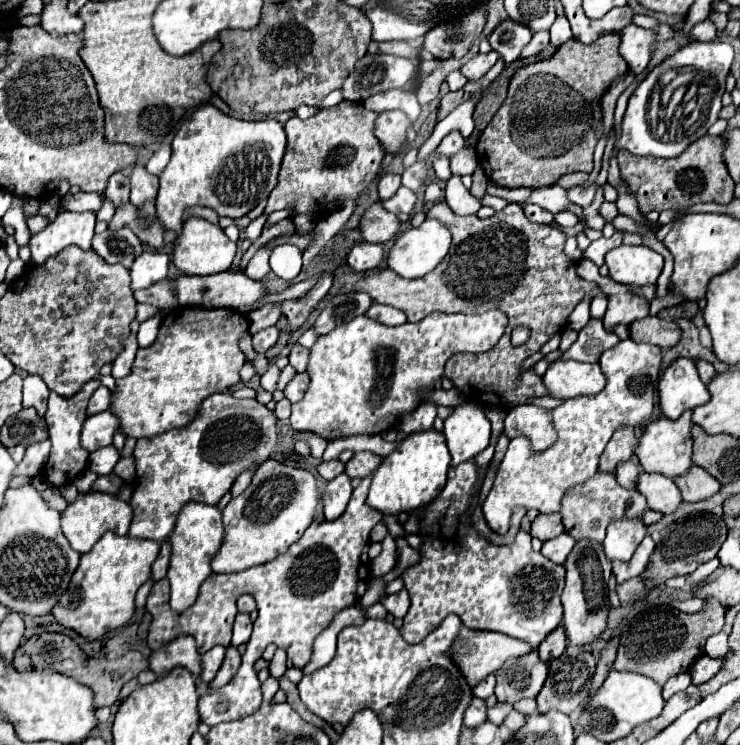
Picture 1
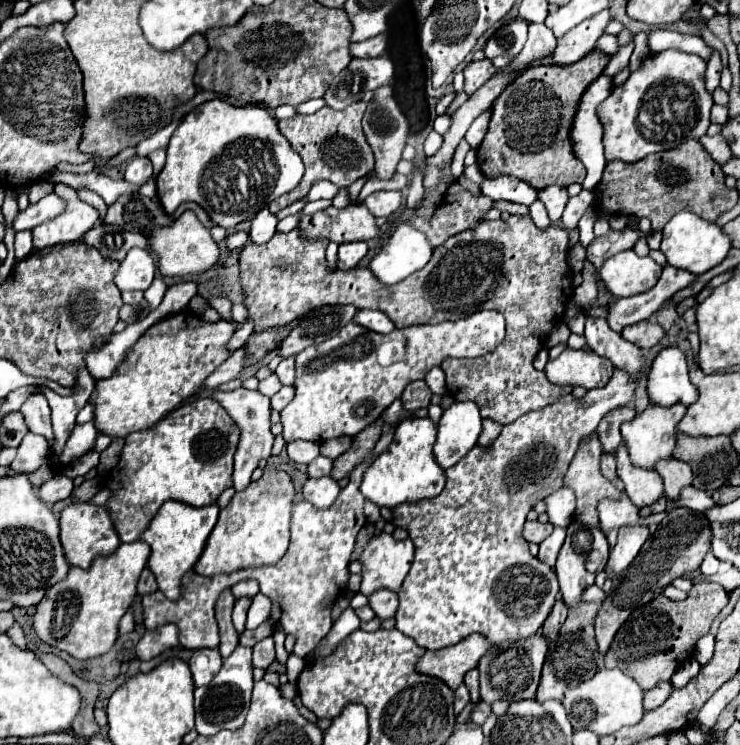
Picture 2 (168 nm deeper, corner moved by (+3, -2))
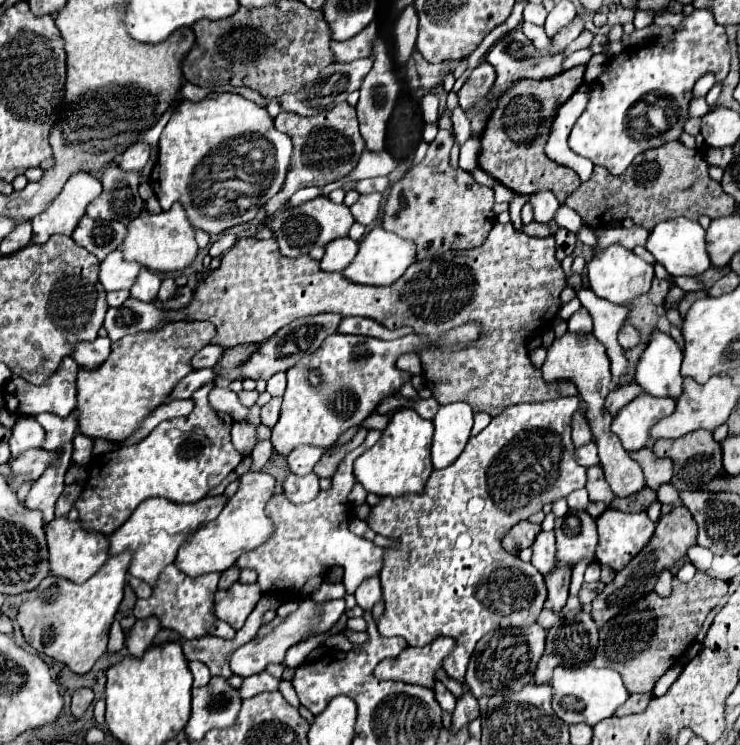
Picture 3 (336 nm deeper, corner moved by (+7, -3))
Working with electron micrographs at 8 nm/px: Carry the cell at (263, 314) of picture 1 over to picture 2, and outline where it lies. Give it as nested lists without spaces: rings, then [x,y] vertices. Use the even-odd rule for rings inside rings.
[[[248,319],[246,323],[242,323],[242,327],[232,335],[232,339],[230,339],[230,349],[234,351],[234,349],[240,349],[246,341],[248,341],[248,337],[254,333],[254,321],[252,319]]]

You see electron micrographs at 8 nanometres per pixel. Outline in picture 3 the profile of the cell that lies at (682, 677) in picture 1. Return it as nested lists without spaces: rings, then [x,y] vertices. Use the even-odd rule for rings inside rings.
[[[632,694],[630,700],[626,700],[626,704],[622,704],[614,716],[628,716],[628,714],[640,714],[644,712],[644,708],[648,706],[648,702],[652,700],[650,694]]]

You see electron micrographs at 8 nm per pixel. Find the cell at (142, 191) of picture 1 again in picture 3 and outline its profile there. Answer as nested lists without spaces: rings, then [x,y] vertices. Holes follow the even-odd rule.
[[[140,140],[140,142],[132,144],[132,146],[122,154],[122,164],[120,164],[120,168],[140,172],[140,170],[144,168],[144,164],[148,162],[148,156],[150,156],[150,144],[144,142],[144,140]]]

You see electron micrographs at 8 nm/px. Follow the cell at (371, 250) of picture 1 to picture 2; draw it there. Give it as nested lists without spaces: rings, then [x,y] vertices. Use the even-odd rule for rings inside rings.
[[[354,241],[354,243],[340,245],[340,251],[338,251],[338,269],[342,269],[342,271],[354,269],[366,257],[366,253],[368,253],[366,241]]]

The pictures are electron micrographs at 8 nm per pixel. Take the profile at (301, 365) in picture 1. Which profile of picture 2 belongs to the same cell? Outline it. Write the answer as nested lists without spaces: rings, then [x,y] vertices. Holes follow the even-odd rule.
[[[286,357],[286,359],[276,367],[276,375],[280,377],[282,385],[294,383],[294,375],[296,375],[296,371],[294,371],[294,357]]]

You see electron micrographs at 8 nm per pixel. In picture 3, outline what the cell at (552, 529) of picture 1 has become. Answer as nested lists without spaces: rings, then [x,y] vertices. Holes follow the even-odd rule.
[[[524,520],[508,530],[506,538],[502,540],[502,546],[506,552],[518,554],[522,548],[530,548],[538,534],[540,534],[540,524],[532,524],[528,520]]]

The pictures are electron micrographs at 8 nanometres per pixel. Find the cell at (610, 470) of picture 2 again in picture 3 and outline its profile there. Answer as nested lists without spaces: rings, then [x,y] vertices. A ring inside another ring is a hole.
[[[588,442],[588,444],[580,446],[580,448],[576,448],[574,458],[576,458],[576,462],[578,462],[580,466],[584,466],[584,468],[598,464],[598,452],[596,452],[596,444],[594,444],[594,442]]]

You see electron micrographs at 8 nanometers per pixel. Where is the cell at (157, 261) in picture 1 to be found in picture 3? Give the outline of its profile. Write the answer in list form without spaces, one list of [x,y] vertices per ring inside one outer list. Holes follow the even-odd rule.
[[[114,250],[114,252],[110,252],[110,256],[106,256],[100,262],[98,280],[100,280],[100,284],[104,286],[106,292],[130,290],[140,268],[142,268],[140,264],[122,260],[122,250]]]

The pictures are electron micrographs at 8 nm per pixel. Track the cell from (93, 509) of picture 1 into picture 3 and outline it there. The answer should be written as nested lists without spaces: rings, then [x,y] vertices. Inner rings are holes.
[[[66,516],[54,518],[46,526],[46,542],[48,542],[48,562],[50,574],[58,578],[66,578],[74,584],[84,584],[90,576],[94,576],[108,558],[108,540],[98,532],[86,532],[80,522],[70,522]]]

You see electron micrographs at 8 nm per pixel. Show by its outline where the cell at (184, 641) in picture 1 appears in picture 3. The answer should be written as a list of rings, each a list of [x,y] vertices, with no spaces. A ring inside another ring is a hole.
[[[154,616],[136,620],[134,626],[126,632],[126,648],[128,648],[128,652],[132,656],[142,656],[148,650],[148,646],[152,644],[158,630],[160,630],[160,624],[158,624],[158,620],[154,620]]]

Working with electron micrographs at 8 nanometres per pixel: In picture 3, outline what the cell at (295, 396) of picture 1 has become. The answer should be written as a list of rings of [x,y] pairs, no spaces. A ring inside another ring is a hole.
[[[270,398],[270,402],[262,406],[262,424],[264,426],[268,428],[276,426],[278,416],[280,416],[280,404],[282,404],[282,398]]]

